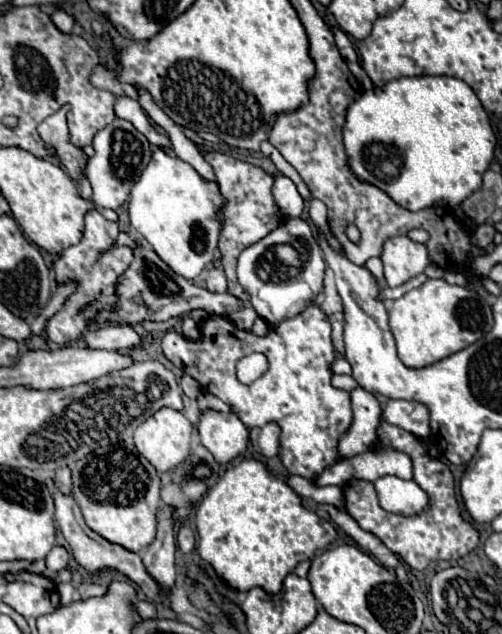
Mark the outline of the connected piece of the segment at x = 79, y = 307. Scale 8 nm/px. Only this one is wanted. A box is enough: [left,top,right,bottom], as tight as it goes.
[45,210,133,346]

